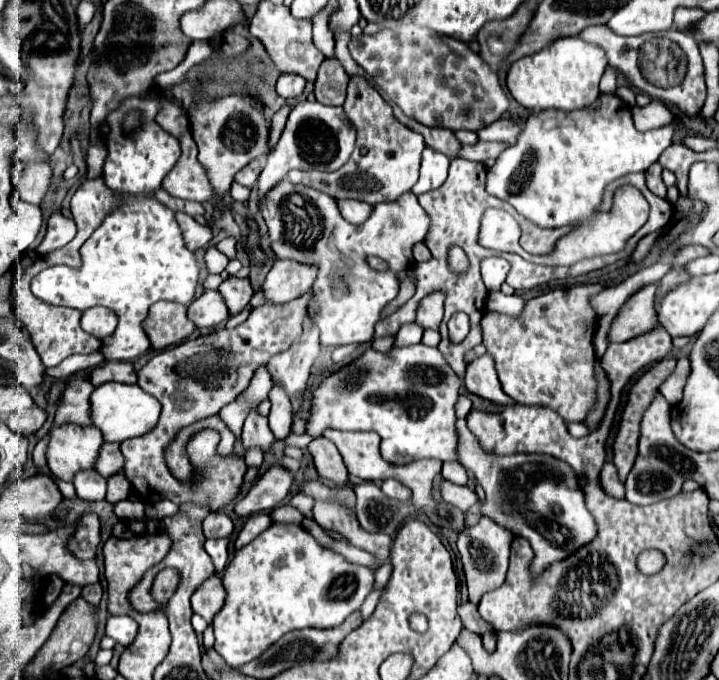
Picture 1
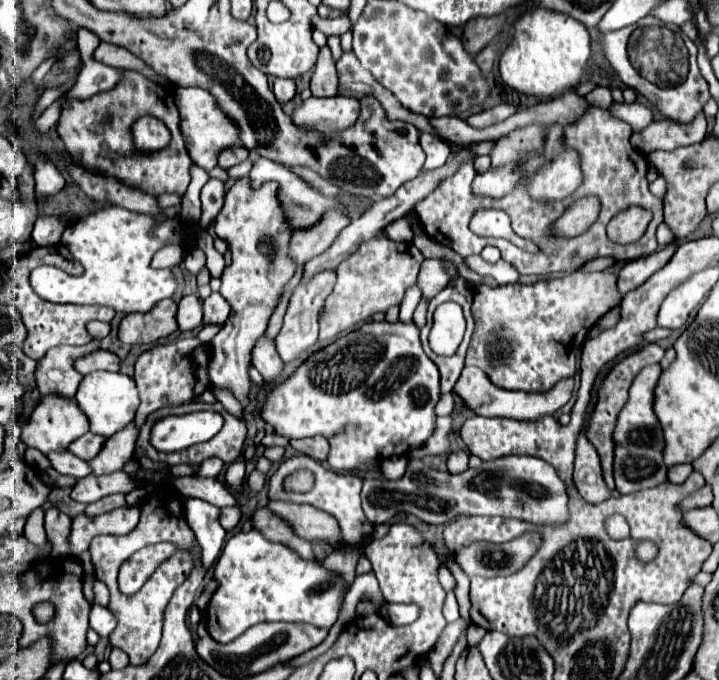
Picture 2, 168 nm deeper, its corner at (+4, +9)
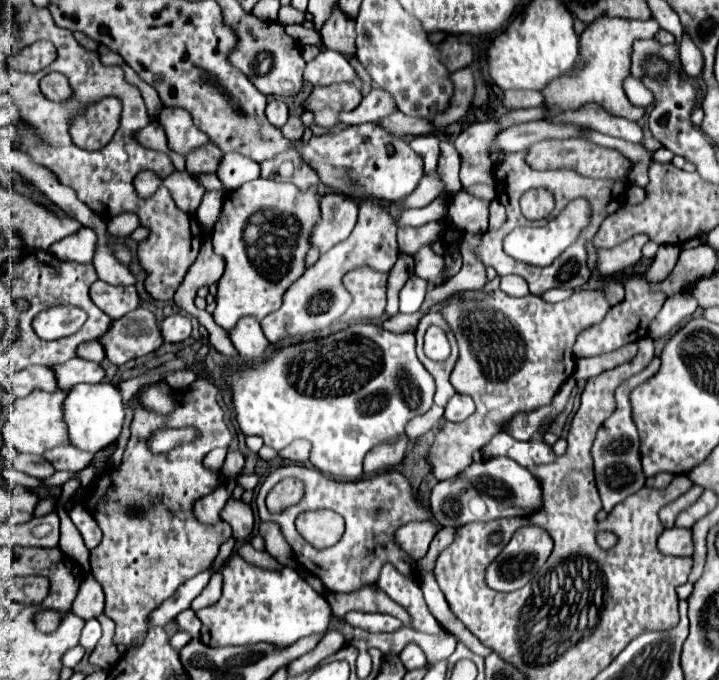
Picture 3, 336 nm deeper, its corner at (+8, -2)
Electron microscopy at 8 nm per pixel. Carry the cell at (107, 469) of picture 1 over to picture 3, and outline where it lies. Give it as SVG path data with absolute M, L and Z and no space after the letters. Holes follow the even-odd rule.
M61 444L59 448L51 448L43 454L45 460L49 460L53 464L55 470L67 470L67 472L79 472L83 468L87 468L91 464L93 454L89 452L81 452L73 446L65 446Z

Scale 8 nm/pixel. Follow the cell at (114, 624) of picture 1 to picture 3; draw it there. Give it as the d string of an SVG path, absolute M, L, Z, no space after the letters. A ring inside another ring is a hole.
M95 618L87 620L83 634L81 634L81 640L79 640L79 646L83 646L87 652L91 652L97 646L99 638L101 638L101 624Z

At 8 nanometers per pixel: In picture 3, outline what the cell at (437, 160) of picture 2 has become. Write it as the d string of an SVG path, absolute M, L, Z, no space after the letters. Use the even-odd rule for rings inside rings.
M435 134L417 136L413 138L411 148L425 160L425 174L433 174L439 160L439 136Z

